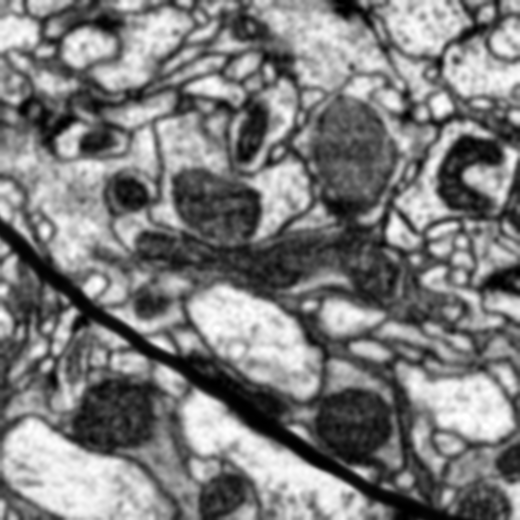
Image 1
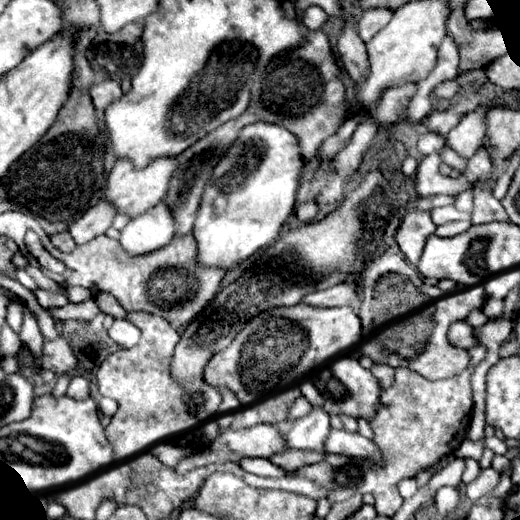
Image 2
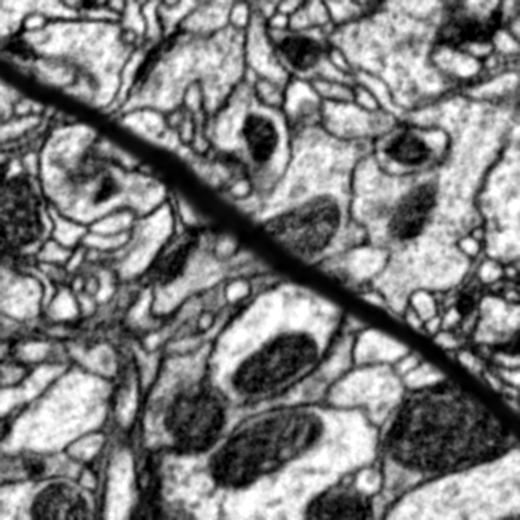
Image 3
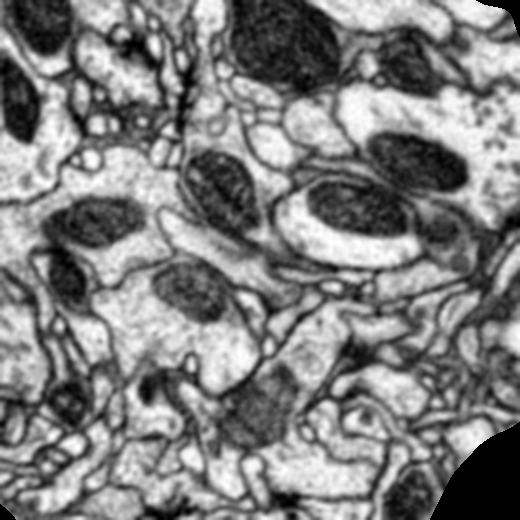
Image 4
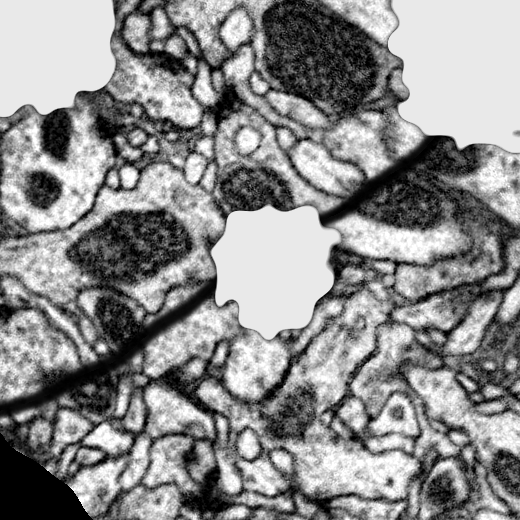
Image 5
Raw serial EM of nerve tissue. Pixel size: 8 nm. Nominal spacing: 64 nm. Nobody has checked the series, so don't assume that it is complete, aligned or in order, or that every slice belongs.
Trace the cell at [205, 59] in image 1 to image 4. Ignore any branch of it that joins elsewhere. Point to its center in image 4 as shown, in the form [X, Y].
[76, 359]

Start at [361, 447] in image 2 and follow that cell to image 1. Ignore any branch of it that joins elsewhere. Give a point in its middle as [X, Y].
[238, 69]

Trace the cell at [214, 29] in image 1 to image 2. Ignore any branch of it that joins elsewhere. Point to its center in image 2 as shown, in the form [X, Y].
[305, 487]

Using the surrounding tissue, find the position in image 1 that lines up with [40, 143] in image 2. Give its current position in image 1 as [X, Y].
[124, 453]

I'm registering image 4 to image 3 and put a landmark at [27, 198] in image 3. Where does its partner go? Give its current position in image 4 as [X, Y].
[398, 503]

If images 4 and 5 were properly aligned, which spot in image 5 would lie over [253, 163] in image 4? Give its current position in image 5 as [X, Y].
[289, 178]

